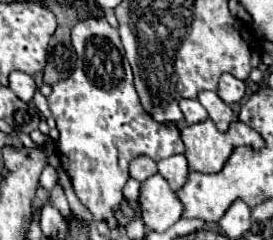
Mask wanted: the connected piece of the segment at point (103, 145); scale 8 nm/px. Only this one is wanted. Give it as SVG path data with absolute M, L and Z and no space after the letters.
M105 17L79 21L71 29L71 43L77 53L77 67L65 81L53 85L53 93L47 97L59 129L57 155L77 199L89 209L95 221L107 221L123 201L121 189L129 179L127 167L131 159L145 155L161 161L183 153L185 147L177 127L155 123L143 111L119 33Z

